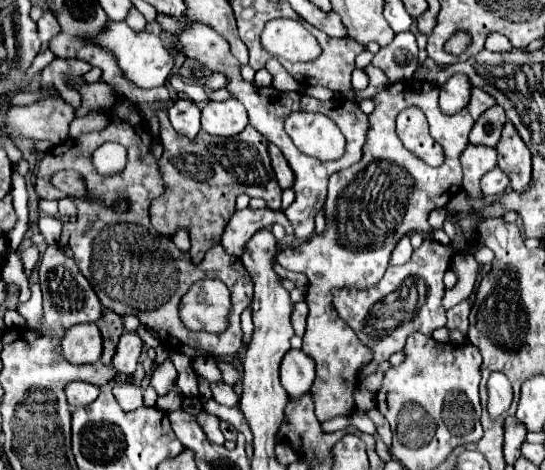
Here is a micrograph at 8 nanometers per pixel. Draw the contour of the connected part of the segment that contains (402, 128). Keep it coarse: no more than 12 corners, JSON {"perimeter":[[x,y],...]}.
{"perimeter":[[418,107],[396,119],[402,143],[433,167],[444,162],[442,147],[428,135]]}

